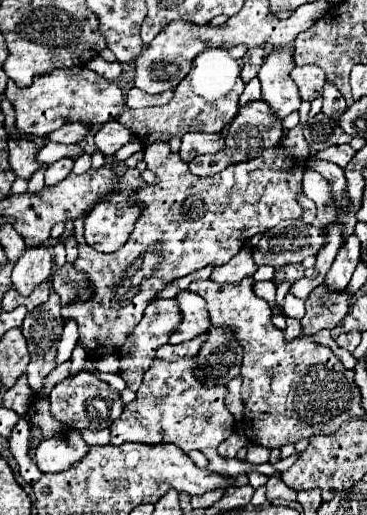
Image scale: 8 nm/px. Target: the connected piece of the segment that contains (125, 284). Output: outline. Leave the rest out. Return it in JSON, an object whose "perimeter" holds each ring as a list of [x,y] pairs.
{"perimeter":[[[301,103],[298,110],[299,124],[283,133],[281,145],[283,147],[271,147],[261,153],[261,157],[253,161],[245,161],[239,165],[231,165],[223,169],[223,173],[215,173],[213,177],[197,177],[189,171],[187,163],[171,151],[169,143],[151,143],[151,147],[145,147],[143,161],[147,163],[147,169],[153,171],[159,181],[155,185],[147,185],[137,195],[145,203],[145,209],[135,223],[135,229],[129,237],[129,241],[115,253],[97,253],[93,251],[85,239],[79,241],[79,257],[75,259],[73,267],[77,271],[87,273],[87,281],[93,287],[93,295],[85,301],[75,301],[61,307],[63,319],[73,319],[79,327],[79,345],[85,347],[87,357],[91,359],[91,349],[113,349],[119,351],[119,347],[125,343],[127,335],[135,329],[139,319],[143,317],[145,307],[157,297],[163,287],[179,277],[185,277],[201,267],[207,265],[223,265],[227,259],[231,259],[249,237],[255,233],[265,233],[271,227],[275,227],[283,219],[299,219],[301,217],[301,205],[297,203],[297,195],[301,191],[301,181],[305,173],[305,161],[310,156],[310,149],[303,135],[304,125],[309,119],[309,103]]]}

